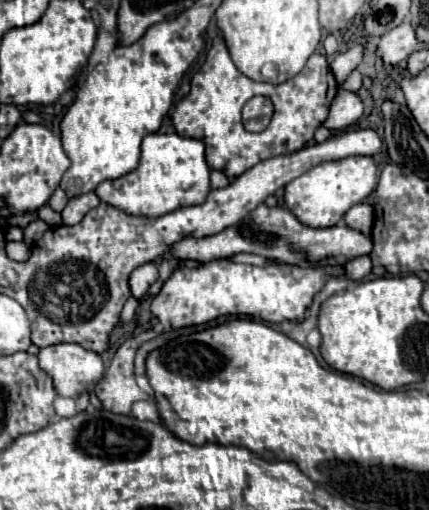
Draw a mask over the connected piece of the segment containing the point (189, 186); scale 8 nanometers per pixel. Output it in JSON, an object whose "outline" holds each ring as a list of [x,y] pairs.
{"outline":[[[152,133],[142,139],[142,153],[140,153],[140,163],[134,171],[112,179],[112,181],[102,181],[96,187],[96,195],[100,197],[102,203],[114,205],[116,209],[122,209],[124,213],[136,215],[136,217],[160,217],[166,215],[178,207],[184,205],[200,205],[206,195],[210,193],[210,169],[204,159],[204,143],[198,139],[190,137],[180,137],[176,133]]]}

